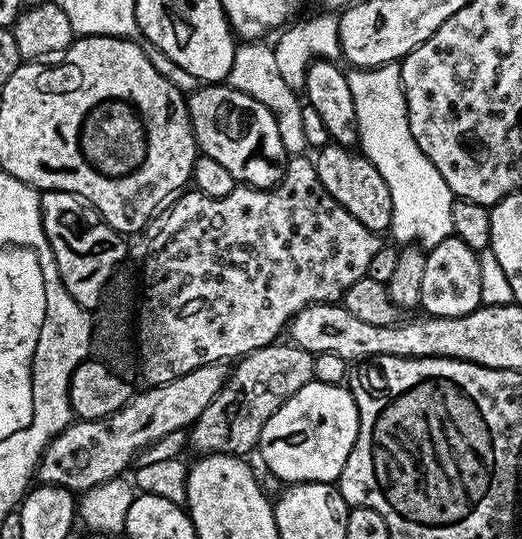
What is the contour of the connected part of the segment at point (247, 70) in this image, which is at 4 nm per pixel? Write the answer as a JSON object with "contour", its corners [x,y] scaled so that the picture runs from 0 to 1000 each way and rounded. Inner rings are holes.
{"contour":[[[471,74],[456,80],[446,93],[443,130],[435,143],[439,161],[489,182],[489,189],[504,189],[511,204],[527,219],[534,234],[534,256],[542,256],[542,271],[554,289],[575,289],[588,269],[580,256],[580,186],[550,152],[542,152],[542,137],[534,137],[534,121],[527,115],[521,87],[500,74]]]}

